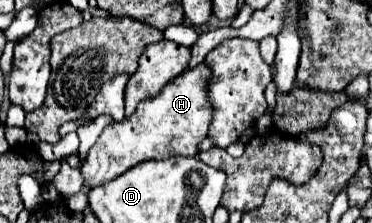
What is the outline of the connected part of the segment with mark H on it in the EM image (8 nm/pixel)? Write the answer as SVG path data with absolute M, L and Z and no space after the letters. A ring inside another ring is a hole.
M199 63L195 69L187 69L175 79L171 79L161 93L141 101L131 117L123 121L109 123L99 135L97 143L87 155L81 167L85 185L89 189L115 179L137 163L149 159L167 159L172 156L195 157L199 153L199 143L207 137L213 107L207 99L207 87L211 79L211 69L207 63ZM121 155L121 157L115 157Z

